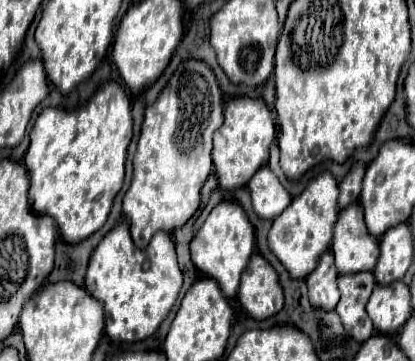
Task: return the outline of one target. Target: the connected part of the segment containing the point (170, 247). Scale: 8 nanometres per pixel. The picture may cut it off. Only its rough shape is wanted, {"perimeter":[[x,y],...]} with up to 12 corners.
{"perimeter":[[128,221],[94,249],[84,285],[106,335],[150,337],[182,271],[170,233],[136,255]]}

